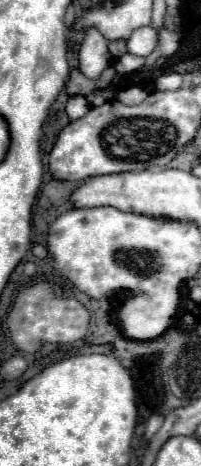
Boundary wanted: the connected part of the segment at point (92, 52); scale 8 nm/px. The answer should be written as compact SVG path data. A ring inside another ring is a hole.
M89 28L79 48L79 68L87 78L99 78L101 72L109 66L107 40L97 28Z

